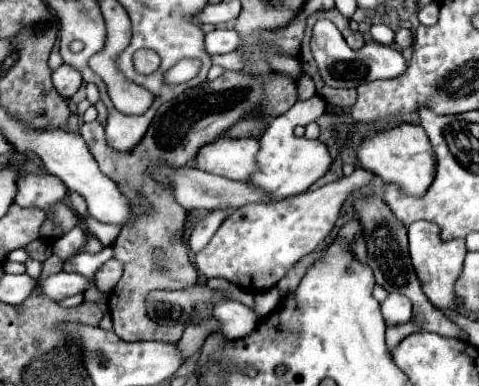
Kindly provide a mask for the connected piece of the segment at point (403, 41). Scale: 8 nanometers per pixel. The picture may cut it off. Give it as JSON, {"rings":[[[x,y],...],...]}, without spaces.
{"rings":[[[400,28],[395,35],[395,43],[404,50],[413,44],[413,34],[410,30]]]}

